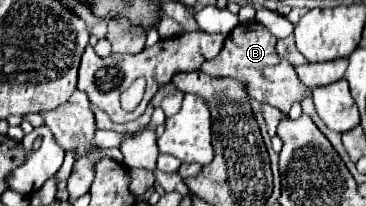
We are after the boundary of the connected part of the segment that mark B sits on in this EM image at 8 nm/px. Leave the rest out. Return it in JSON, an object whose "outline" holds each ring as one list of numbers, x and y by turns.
{"outline":[[258,22,252,24,238,24,226,38,222,54,218,58,212,58,210,62,204,62,200,68,204,74,210,74,212,78,234,78,242,82,248,90,248,96,270,104,278,108,280,112,288,112,290,104,294,100,302,100,306,96,306,86,298,80,294,74,294,66,288,64,284,58,276,52,276,38,270,34,270,30]]}

